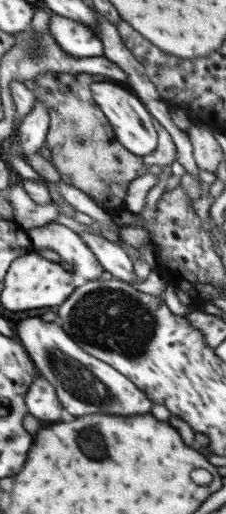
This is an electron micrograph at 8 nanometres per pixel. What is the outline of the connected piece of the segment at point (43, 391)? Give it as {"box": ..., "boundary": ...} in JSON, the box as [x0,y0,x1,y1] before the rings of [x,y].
{"box":[25,377,62,421],"boundary":[[[38,377],[29,388],[28,396],[25,398],[30,415],[37,420],[56,421],[60,419],[62,406],[57,397],[57,391],[45,378]]]}

